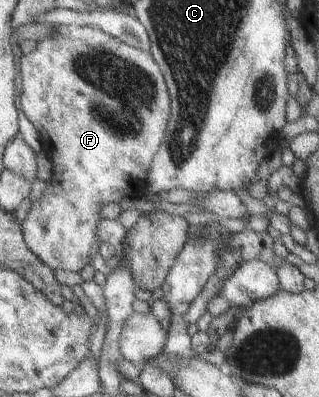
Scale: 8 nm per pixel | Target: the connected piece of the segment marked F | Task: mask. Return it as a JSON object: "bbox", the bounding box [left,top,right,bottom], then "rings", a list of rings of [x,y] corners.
{"bbox":[16,25,170,273],"rings":[[[55,25],[54,29],[50,31],[50,35],[42,37],[36,41],[35,48],[25,54],[21,54],[16,61],[16,99],[22,115],[32,123],[38,135],[46,139],[44,143],[50,145],[51,149],[48,151],[48,157],[52,161],[52,171],[50,179],[46,180],[46,187],[40,193],[40,197],[30,205],[29,211],[24,217],[21,224],[22,239],[26,247],[51,270],[62,269],[62,271],[72,271],[76,273],[86,265],[88,257],[100,248],[100,244],[96,241],[96,223],[100,217],[100,207],[108,203],[119,203],[122,199],[131,198],[132,187],[134,183],[144,179],[144,173],[150,165],[152,155],[156,153],[156,149],[162,143],[164,137],[164,129],[168,125],[168,118],[170,116],[170,99],[164,79],[160,68],[152,59],[150,52],[142,51],[134,46],[126,45],[118,41],[115,37],[100,31],[90,26],[72,26],[72,25]]]}

